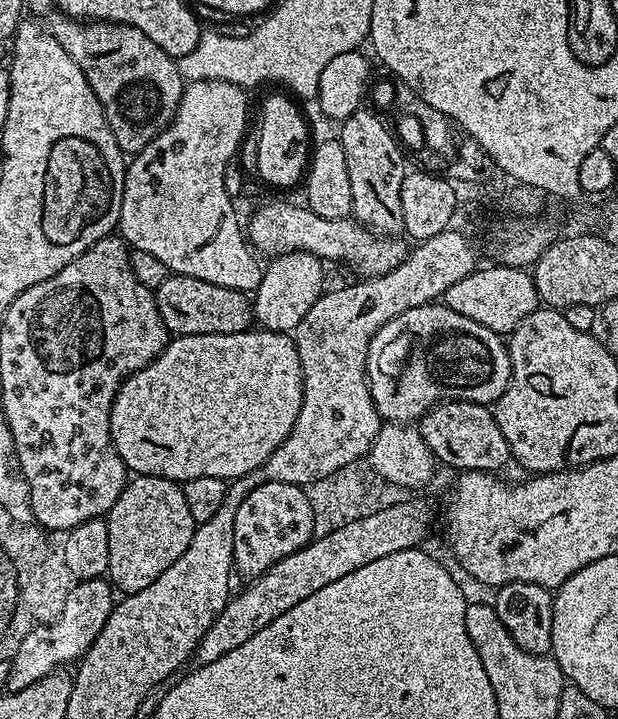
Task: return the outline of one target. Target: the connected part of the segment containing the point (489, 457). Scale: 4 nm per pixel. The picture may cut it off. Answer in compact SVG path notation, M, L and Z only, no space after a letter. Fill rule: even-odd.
M469 400L437 402L420 417L418 427L426 446L436 455L441 465L449 464L465 472L499 473L499 468L510 464L508 443L498 430L498 422L491 407Z

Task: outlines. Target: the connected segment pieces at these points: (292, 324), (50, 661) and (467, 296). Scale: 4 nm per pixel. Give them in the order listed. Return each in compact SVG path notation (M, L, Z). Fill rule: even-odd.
M287 252L269 259L264 277L254 293L254 316L269 332L291 333L306 318L306 310L325 291L324 268L320 257L309 252Z
M107 579L81 580L71 589L66 598L61 614L48 625L38 626L30 630L30 634L17 646L17 653L10 658L7 691L17 692L42 678L46 674L63 669L73 662L79 661L84 652L92 645L94 638L106 626L106 618L110 618L114 603L114 589Z
M497 263L496 268L477 267L475 272L466 274L462 282L454 282L450 290L442 297L442 302L454 314L462 314L462 318L470 318L478 322L478 326L486 326L486 330L497 334L510 334L526 318L541 307L540 295L536 283L532 280L532 272L523 268L508 268Z

